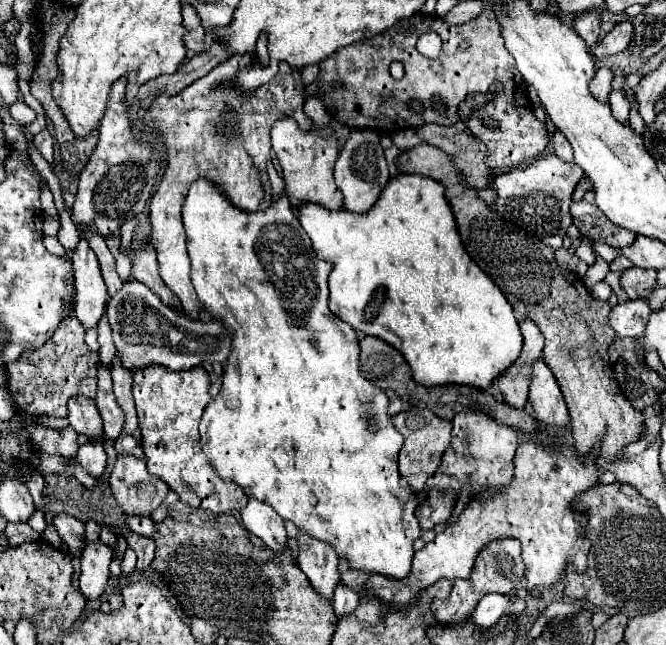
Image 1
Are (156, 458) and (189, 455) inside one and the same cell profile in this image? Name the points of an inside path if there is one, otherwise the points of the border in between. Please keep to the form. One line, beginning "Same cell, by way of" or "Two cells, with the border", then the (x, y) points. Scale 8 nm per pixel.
Same cell, by way of (172, 458)

